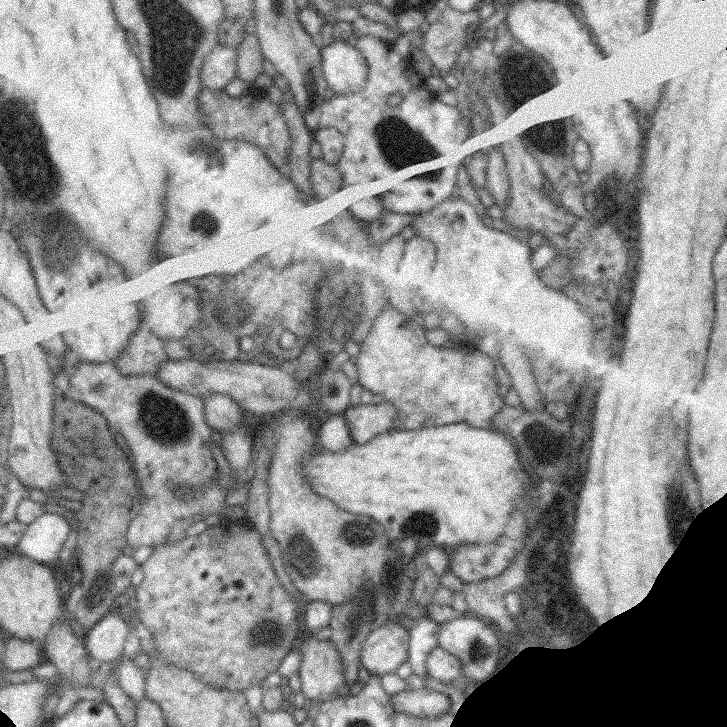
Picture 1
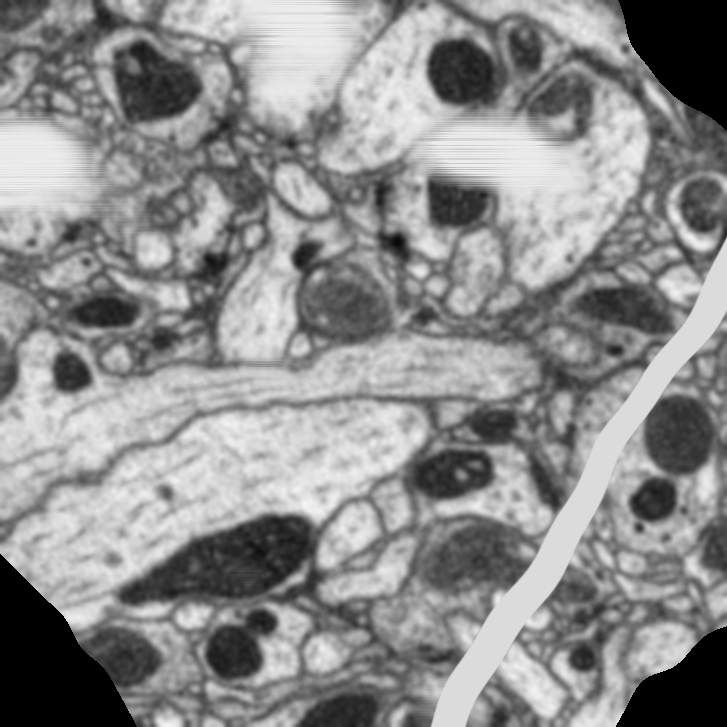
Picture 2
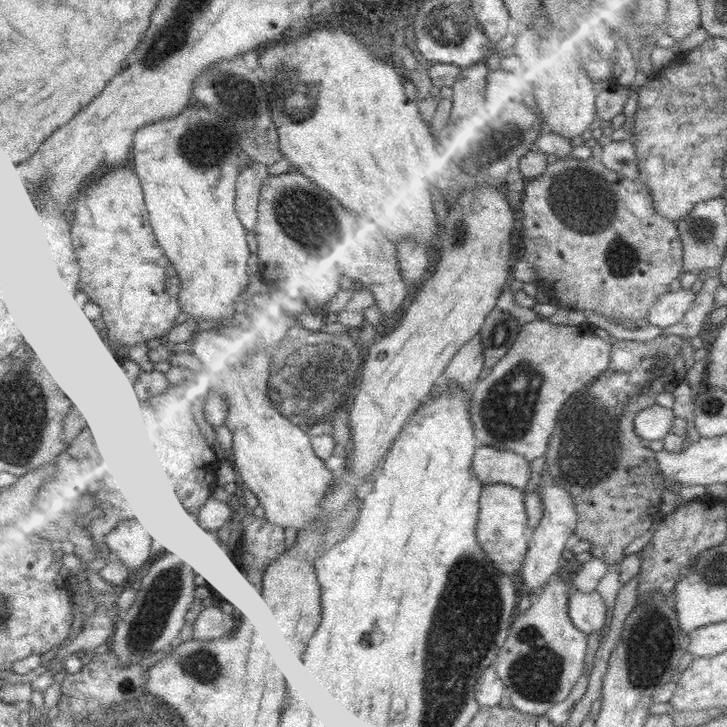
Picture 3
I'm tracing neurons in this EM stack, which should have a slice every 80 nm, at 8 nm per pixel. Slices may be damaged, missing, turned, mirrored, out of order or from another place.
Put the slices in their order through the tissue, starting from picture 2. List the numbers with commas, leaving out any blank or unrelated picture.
2, 3, 1

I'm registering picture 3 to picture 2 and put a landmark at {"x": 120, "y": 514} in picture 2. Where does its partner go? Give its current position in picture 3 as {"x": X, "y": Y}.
{"x": 363, "y": 688}

